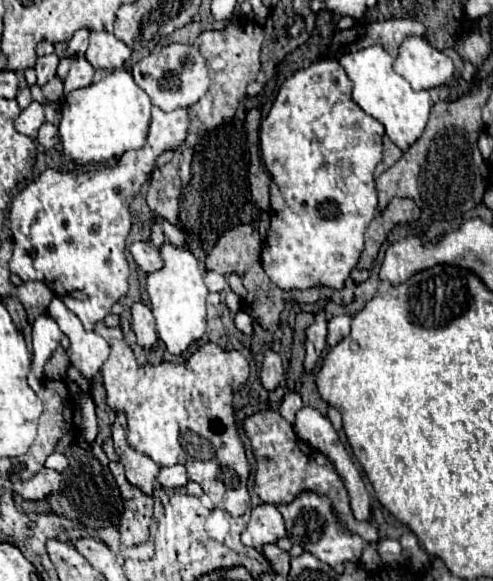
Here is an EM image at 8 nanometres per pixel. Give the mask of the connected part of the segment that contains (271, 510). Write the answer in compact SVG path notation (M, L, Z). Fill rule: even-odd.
M259 504L251 512L251 520L241 534L241 542L255 550L265 544L273 544L285 536L285 524L279 510L273 504Z

